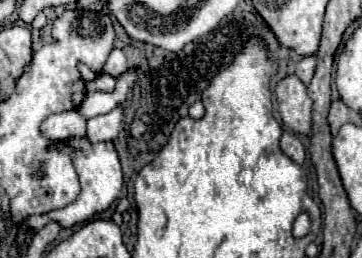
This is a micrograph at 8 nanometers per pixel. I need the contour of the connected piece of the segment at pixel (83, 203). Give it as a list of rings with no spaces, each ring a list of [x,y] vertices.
[[[73,136],[73,138],[67,138],[63,142],[55,142],[55,148],[65,148],[65,146],[73,148],[73,166],[75,166],[79,182],[81,182],[81,196],[77,196],[77,200],[73,204],[69,204],[69,208],[61,208],[61,210],[47,212],[47,214],[27,216],[19,226],[25,226],[31,236],[37,234],[49,222],[57,222],[57,224],[61,224],[61,228],[71,228],[79,222],[91,220],[95,214],[105,212],[119,198],[119,192],[123,188],[121,162],[119,162],[119,154],[117,154],[117,148],[115,148],[113,142],[95,144],[95,150],[93,150],[93,144],[87,138]]]

